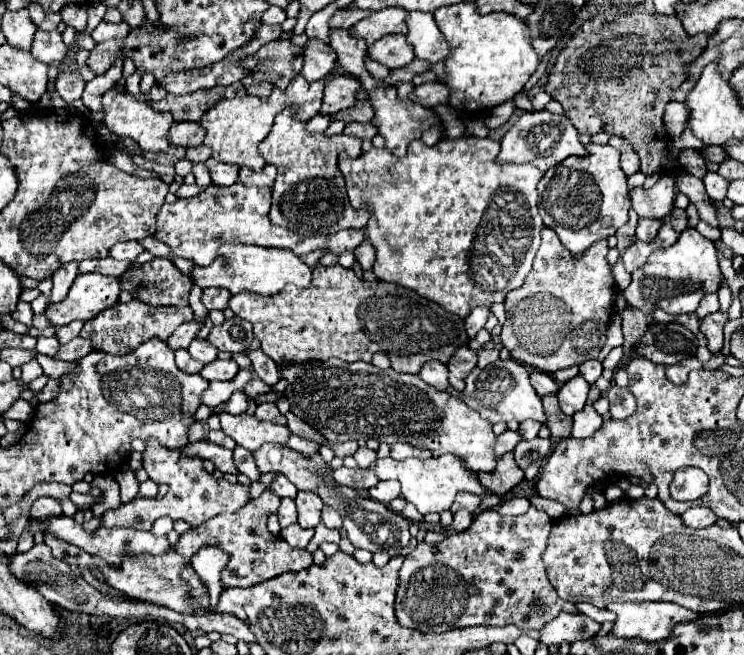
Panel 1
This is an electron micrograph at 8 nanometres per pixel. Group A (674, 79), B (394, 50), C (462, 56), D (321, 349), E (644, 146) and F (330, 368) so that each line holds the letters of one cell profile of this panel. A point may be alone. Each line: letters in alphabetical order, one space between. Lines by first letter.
A E
B
C
D
F

